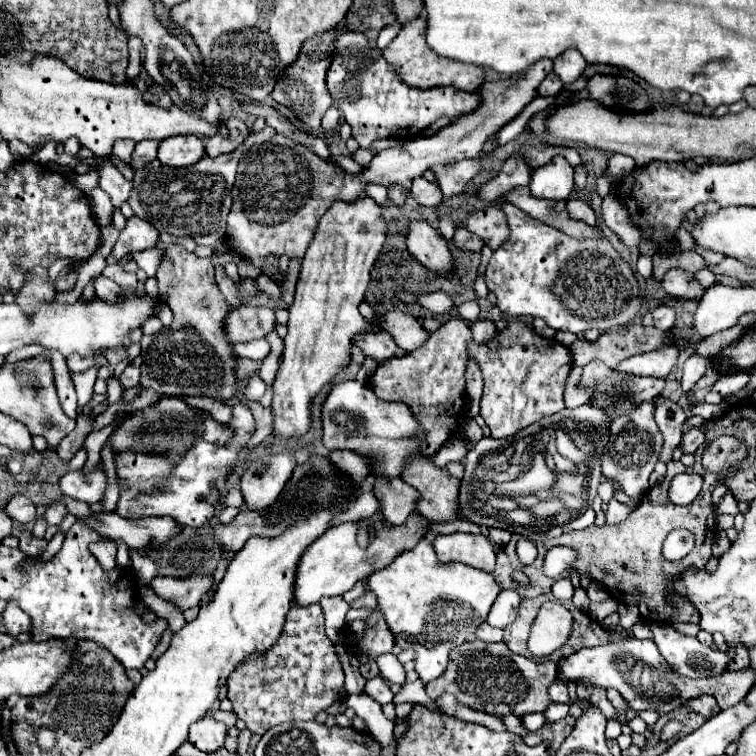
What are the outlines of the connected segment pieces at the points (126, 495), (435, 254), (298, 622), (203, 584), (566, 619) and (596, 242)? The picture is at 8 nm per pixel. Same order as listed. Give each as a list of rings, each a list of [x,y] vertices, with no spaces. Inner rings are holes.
[[[245,403],[233,407],[231,421],[225,423],[235,431],[227,445],[215,445],[203,441],[201,435],[195,437],[193,447],[189,447],[179,461],[169,461],[163,453],[133,453],[131,449],[115,451],[115,471],[119,477],[121,495],[117,501],[117,513],[125,519],[141,517],[171,517],[179,527],[201,527],[215,515],[215,505],[225,491],[227,477],[239,457],[239,451],[247,445],[255,431],[255,421]]]
[[[409,221],[405,245],[415,259],[437,271],[437,275],[447,277],[453,273],[453,255],[449,245],[443,235],[427,221]]]
[[[293,605],[287,613],[287,621],[285,621],[279,641],[267,653],[253,657],[251,661],[247,661],[245,665],[241,665],[233,671],[233,675],[227,681],[227,689],[229,689],[227,697],[233,703],[233,713],[241,721],[245,721],[247,729],[251,733],[263,735],[265,729],[271,729],[279,723],[315,719],[319,711],[325,711],[334,702],[347,696],[343,695],[347,694],[344,685],[345,674],[335,655],[333,641],[325,635],[325,619],[323,619],[321,605],[309,605],[309,607]]]
[[[213,575],[205,577],[185,577],[185,579],[175,579],[175,577],[155,577],[149,587],[161,595],[167,601],[175,601],[175,605],[185,611],[189,607],[195,607],[201,603],[201,597],[211,589],[213,585]]]
[[[543,603],[529,637],[529,649],[535,657],[545,657],[563,647],[571,633],[573,617],[561,603]]]
[[[503,203],[501,209],[507,215],[511,237],[499,249],[493,251],[493,257],[485,271],[485,281],[489,291],[497,295],[497,307],[511,317],[541,317],[545,323],[557,331],[571,331],[577,337],[587,329],[611,329],[617,325],[625,325],[633,321],[641,309],[639,285],[631,267],[621,259],[621,255],[613,249],[607,237],[577,241],[559,229],[545,225],[511,203]]]

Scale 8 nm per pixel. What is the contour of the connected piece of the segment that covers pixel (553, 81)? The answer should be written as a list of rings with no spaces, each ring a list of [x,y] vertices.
[[[549,73],[549,75],[543,79],[543,83],[537,87],[537,93],[539,93],[541,97],[553,97],[553,95],[561,93],[561,89],[563,89],[561,79],[559,79],[555,73]]]

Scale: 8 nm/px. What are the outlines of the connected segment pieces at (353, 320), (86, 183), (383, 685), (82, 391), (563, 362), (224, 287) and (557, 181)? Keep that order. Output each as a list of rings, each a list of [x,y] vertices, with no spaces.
[[[371,197],[351,203],[335,201],[319,219],[315,239],[303,257],[295,301],[289,307],[289,333],[283,339],[285,349],[273,383],[271,409],[277,437],[309,431],[313,395],[349,365],[351,337],[355,333],[373,332],[371,323],[359,313],[359,303],[365,297],[371,281],[369,271],[383,249],[385,235],[387,223],[381,207]]]
[[[91,171],[87,175],[75,175],[75,185],[83,191],[83,193],[89,193],[91,189],[95,189],[99,185],[99,179],[97,179],[97,171]]]
[[[379,675],[367,681],[365,693],[367,693],[369,697],[373,697],[373,699],[375,699],[377,703],[381,703],[381,705],[393,701],[393,693],[391,693],[391,689],[389,689],[389,683],[387,683],[383,677],[379,677]]]
[[[91,367],[91,369],[85,371],[85,373],[73,375],[73,383],[75,383],[75,389],[77,389],[77,397],[79,397],[79,407],[85,407],[87,401],[91,399],[95,375],[97,375],[97,367]]]
[[[509,321],[507,325],[511,325],[509,331],[505,331],[505,329],[497,331],[497,335],[491,341],[481,343],[481,345],[475,341],[469,341],[469,345],[467,345],[469,359],[477,361],[481,375],[483,375],[485,387],[483,387],[483,397],[481,397],[481,417],[489,425],[493,439],[511,437],[517,431],[521,431],[523,427],[539,421],[541,417],[561,411],[565,407],[563,393],[567,387],[567,377],[569,377],[569,371],[573,369],[573,355],[571,355],[569,347],[557,343],[555,339],[539,337],[531,323]]]
[[[221,265],[215,267],[215,277],[217,277],[217,285],[219,285],[225,301],[229,305],[233,305],[233,307],[239,307],[239,303],[237,303],[237,285],[225,275],[225,271],[223,271]]]
[[[557,155],[547,165],[533,169],[529,189],[539,199],[569,199],[573,191],[573,167],[565,157]]]

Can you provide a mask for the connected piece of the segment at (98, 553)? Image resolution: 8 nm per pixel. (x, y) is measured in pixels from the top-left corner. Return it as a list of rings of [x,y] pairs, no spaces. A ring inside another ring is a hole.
[[[100,541],[89,545],[91,553],[99,559],[103,569],[109,571],[116,566],[117,545],[113,541]]]

